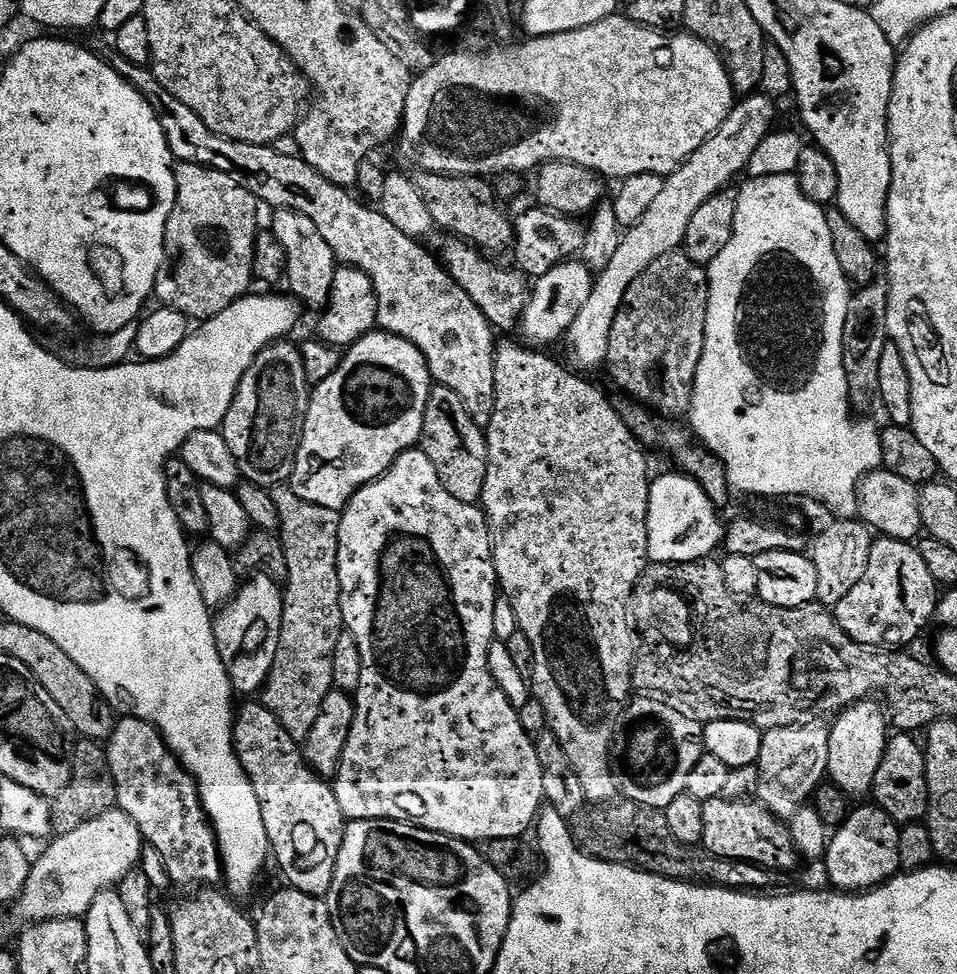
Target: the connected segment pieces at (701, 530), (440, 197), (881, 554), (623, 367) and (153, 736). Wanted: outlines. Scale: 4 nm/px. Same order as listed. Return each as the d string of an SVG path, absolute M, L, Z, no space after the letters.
M671 470L665 476L651 481L650 502L648 503L648 558L654 564L689 564L695 560L711 557L715 548L722 544L725 525L716 517L717 505L710 502L706 490L694 477Z
M421 171L415 177L416 185L418 186L418 190L422 194L422 199L426 201L426 206L430 209L430 218L434 218L434 222L436 223L436 228L442 230L445 228L446 233L451 234L453 237L456 237L460 240L465 240L469 242L471 245L475 246L481 253L489 254L488 252L504 252L513 247L514 244L514 220L510 215L507 216L506 213L503 212L500 207L502 207L501 201L498 199L495 187L487 179L481 178L479 176L442 176L438 172L425 172Z
M876 538L872 541L866 574L862 574L858 586L836 604L834 615L838 626L842 626L854 642L871 648L900 650L908 646L904 644L914 643L920 631L933 623L937 599L938 586L934 578L930 578L926 562L922 562L919 547L907 540Z
M677 250L670 254L662 254L662 258L658 258L658 262L654 262L643 274L638 274L638 278L634 278L630 290L626 290L626 298L622 298L622 306L614 318L614 330L610 330L610 350L608 351L608 358L606 361L606 369L608 368L609 374L612 375L613 382L624 391L623 395L631 398L633 401L643 404L645 408L665 418L687 417L692 410L692 395L694 394L694 382L696 381L696 375L698 374L698 362L702 362L702 354L704 353L707 313L708 273L705 265L690 262L690 258L683 250Z
M121 715L116 721L114 730L106 741L110 774L114 774L116 787L116 808L125 812L138 826L140 835L147 847L158 850L162 854L162 862L170 874L173 885L178 889L203 890L221 883L224 864L220 860L220 847L216 841L216 832L200 801L200 792L196 788L196 780L184 770L184 765L168 748L160 731L150 722L140 720L136 716Z

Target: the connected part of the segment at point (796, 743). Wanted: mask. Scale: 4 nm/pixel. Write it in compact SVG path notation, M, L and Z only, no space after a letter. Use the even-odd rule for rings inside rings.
M819 723L802 724L799 728L770 728L762 735L762 750L756 764L758 770L759 803L787 822L798 809L813 799L814 793L825 783L830 762L829 729Z

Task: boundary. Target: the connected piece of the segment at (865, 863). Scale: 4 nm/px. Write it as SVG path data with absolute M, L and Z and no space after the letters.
M875 806L849 811L843 824L831 833L828 850L824 853L822 867L828 871L833 889L849 894L859 894L870 888L879 888L901 871L898 858L898 838L901 825Z

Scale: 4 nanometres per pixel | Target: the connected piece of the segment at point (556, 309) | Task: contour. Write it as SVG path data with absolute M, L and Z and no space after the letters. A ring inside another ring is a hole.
M576 258L559 264L554 270L550 270L550 274L539 277L531 289L528 304L520 318L519 335L524 335L523 339L532 346L552 344L555 340L563 341L567 337L568 327L574 322L574 318L578 318L578 310L582 310L586 298L590 298L593 283L594 273Z

